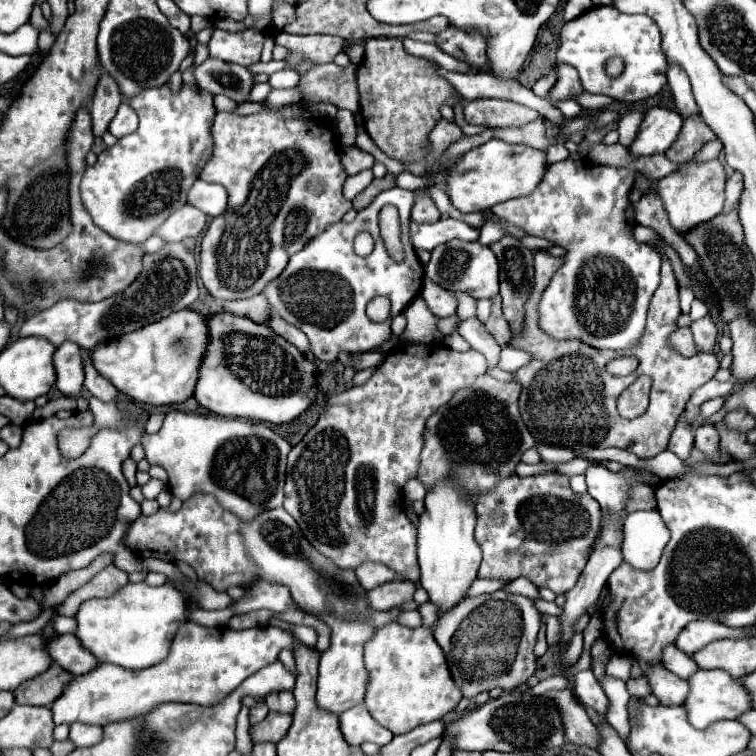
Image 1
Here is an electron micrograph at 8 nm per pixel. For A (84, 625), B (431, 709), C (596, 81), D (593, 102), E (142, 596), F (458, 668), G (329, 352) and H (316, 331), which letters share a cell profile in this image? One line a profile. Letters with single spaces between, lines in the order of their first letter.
A E
B
C
D
F
G H

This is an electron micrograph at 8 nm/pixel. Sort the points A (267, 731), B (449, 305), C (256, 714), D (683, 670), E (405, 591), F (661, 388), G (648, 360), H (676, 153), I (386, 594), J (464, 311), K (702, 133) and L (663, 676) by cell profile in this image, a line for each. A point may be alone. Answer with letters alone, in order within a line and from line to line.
A
B
C
D
E I
F G
H K
J
L

